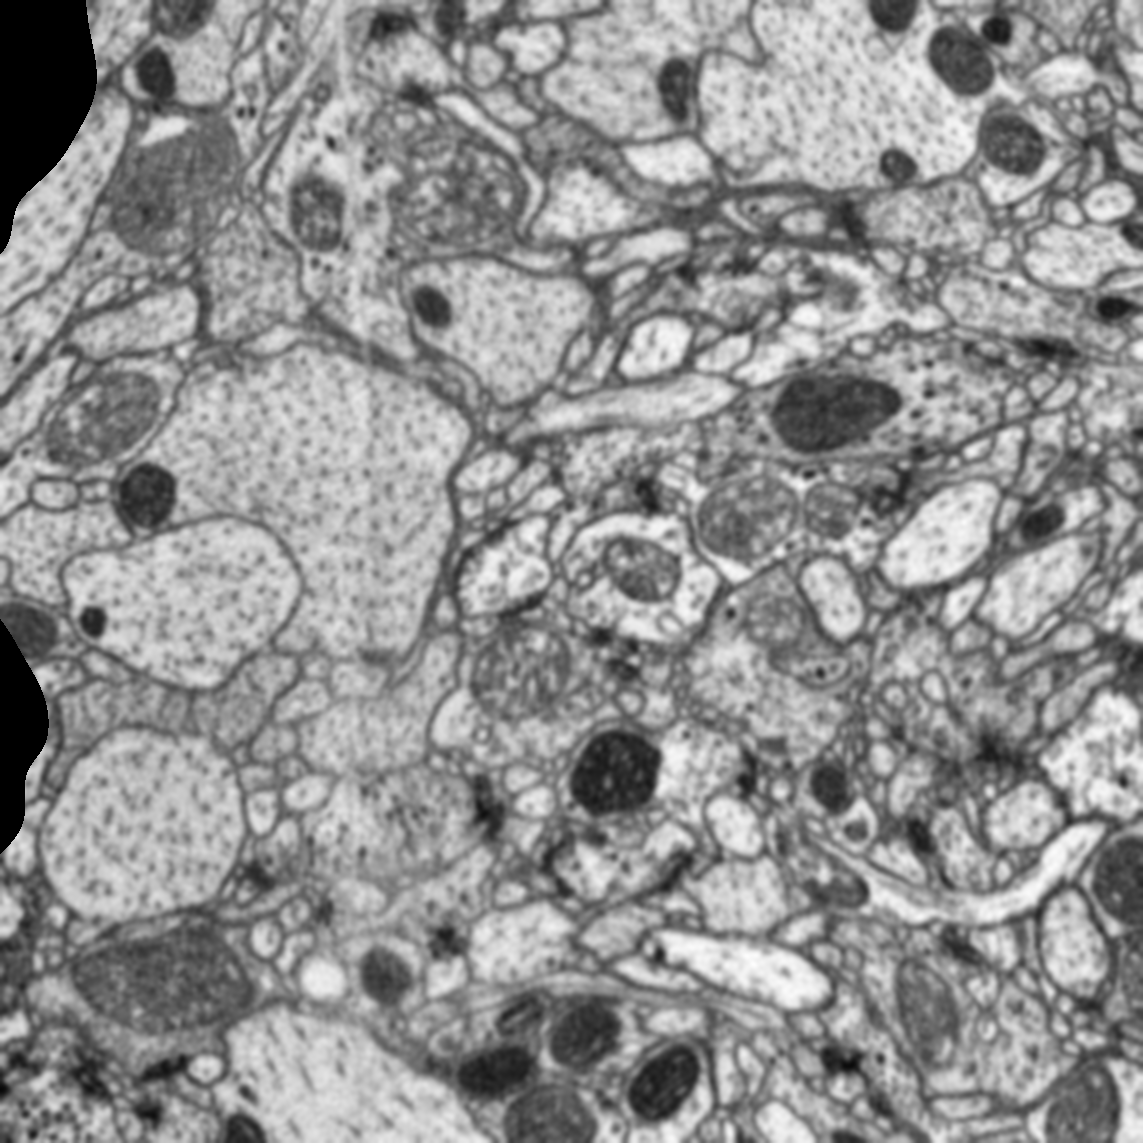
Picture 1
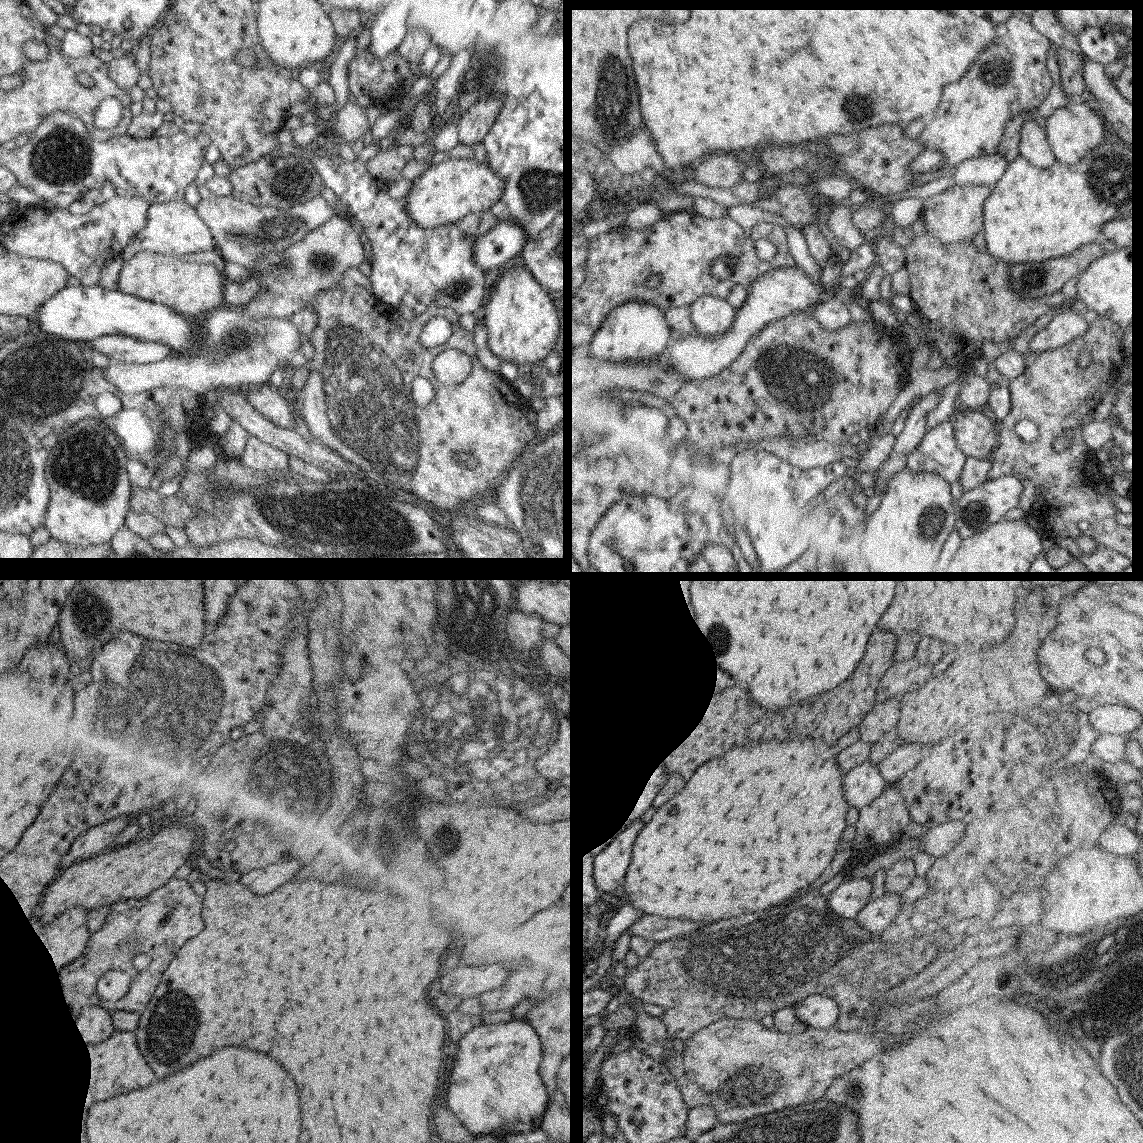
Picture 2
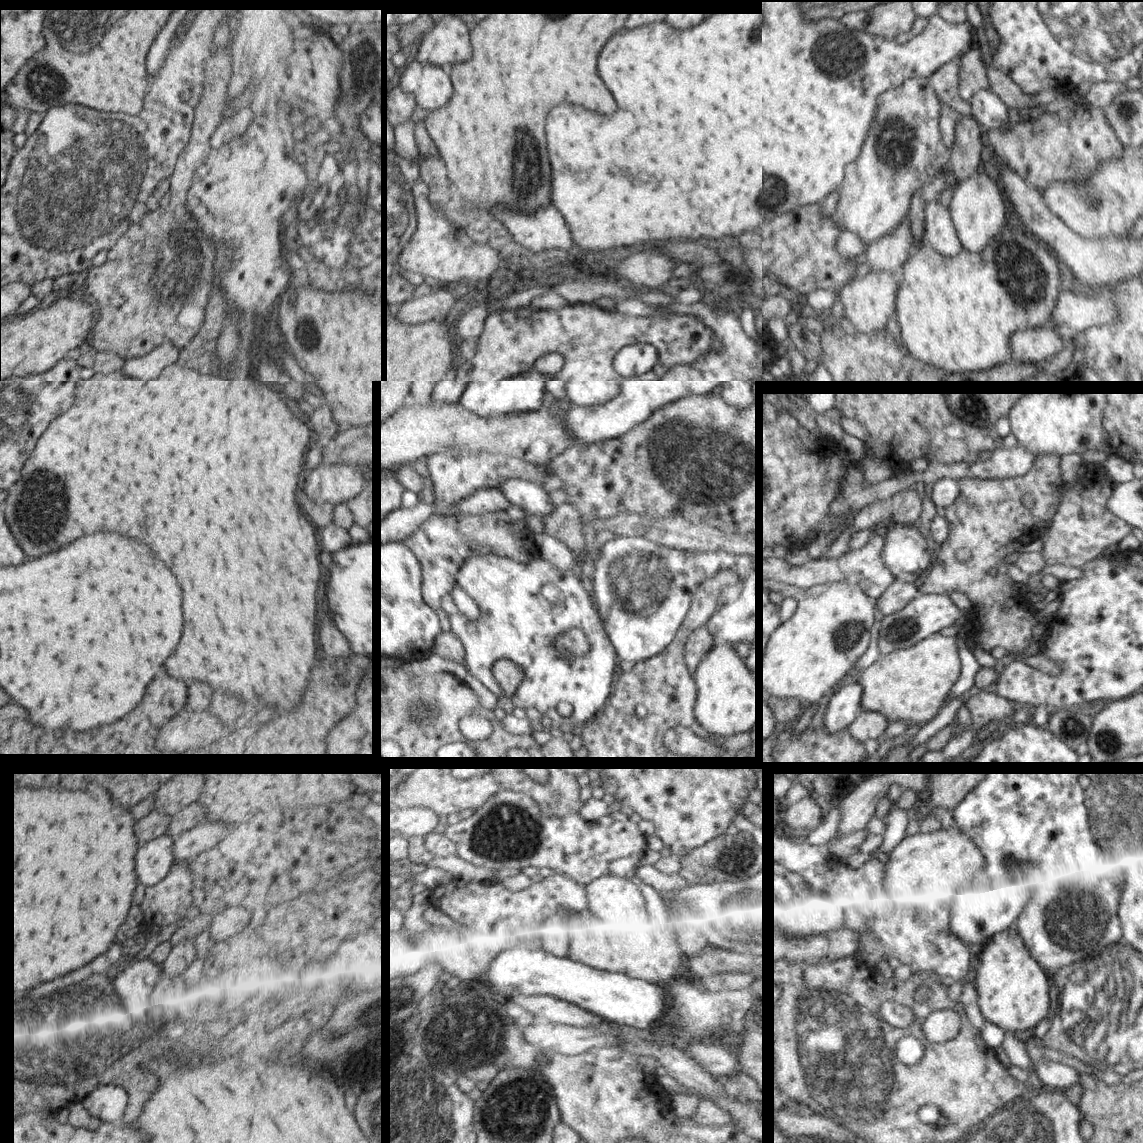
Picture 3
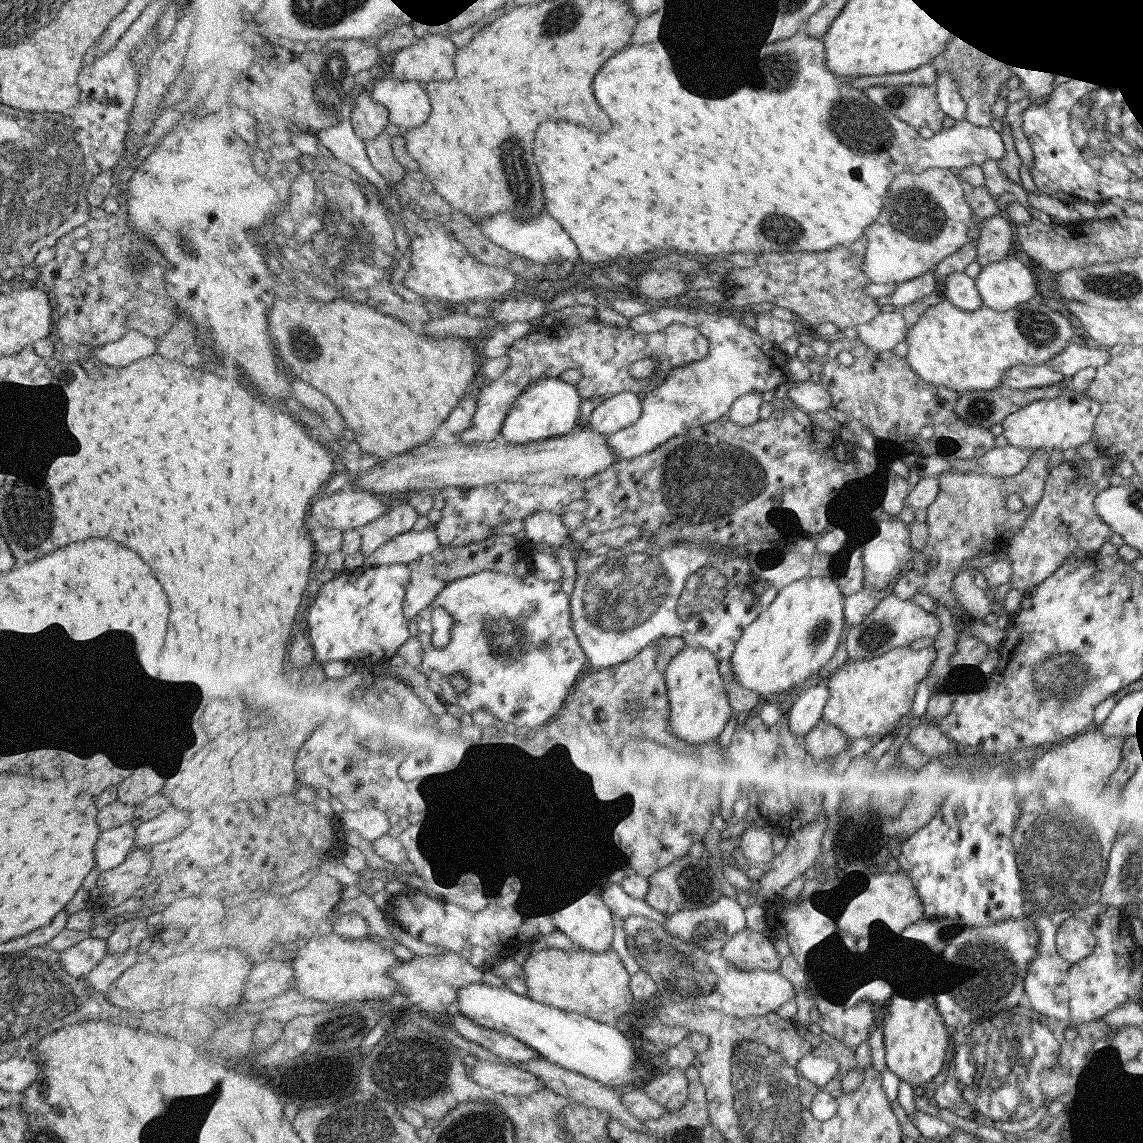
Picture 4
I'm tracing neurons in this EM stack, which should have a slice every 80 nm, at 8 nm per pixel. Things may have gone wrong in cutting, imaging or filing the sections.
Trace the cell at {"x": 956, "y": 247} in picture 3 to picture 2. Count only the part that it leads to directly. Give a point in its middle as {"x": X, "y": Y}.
{"x": 1034, "y": 146}

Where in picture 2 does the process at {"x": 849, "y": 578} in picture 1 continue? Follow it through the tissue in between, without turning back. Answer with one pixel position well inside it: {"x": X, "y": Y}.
{"x": 296, "y": 29}

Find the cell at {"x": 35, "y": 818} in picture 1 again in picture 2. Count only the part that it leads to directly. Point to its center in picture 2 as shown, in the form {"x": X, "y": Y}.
{"x": 610, "y": 863}

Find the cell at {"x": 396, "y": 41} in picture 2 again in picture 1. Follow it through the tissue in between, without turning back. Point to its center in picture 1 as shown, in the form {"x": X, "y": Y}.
{"x": 962, "y": 602}

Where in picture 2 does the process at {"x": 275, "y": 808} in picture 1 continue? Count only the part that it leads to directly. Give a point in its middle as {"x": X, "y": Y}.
{"x": 863, "y": 784}

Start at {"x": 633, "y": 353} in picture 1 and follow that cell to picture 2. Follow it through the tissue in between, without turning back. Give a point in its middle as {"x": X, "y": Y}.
{"x": 638, "y": 330}

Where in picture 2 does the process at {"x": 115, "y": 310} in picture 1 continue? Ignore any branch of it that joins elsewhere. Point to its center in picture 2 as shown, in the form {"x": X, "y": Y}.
{"x": 132, "y": 873}

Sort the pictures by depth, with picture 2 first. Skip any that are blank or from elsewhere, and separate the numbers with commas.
2, 3, 4, 1

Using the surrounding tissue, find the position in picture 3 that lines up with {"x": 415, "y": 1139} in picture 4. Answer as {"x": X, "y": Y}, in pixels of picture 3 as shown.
{"x": 462, "y": 1103}

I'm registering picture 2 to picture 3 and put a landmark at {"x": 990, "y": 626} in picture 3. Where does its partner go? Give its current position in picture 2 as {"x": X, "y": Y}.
{"x": 1062, "y": 503}

